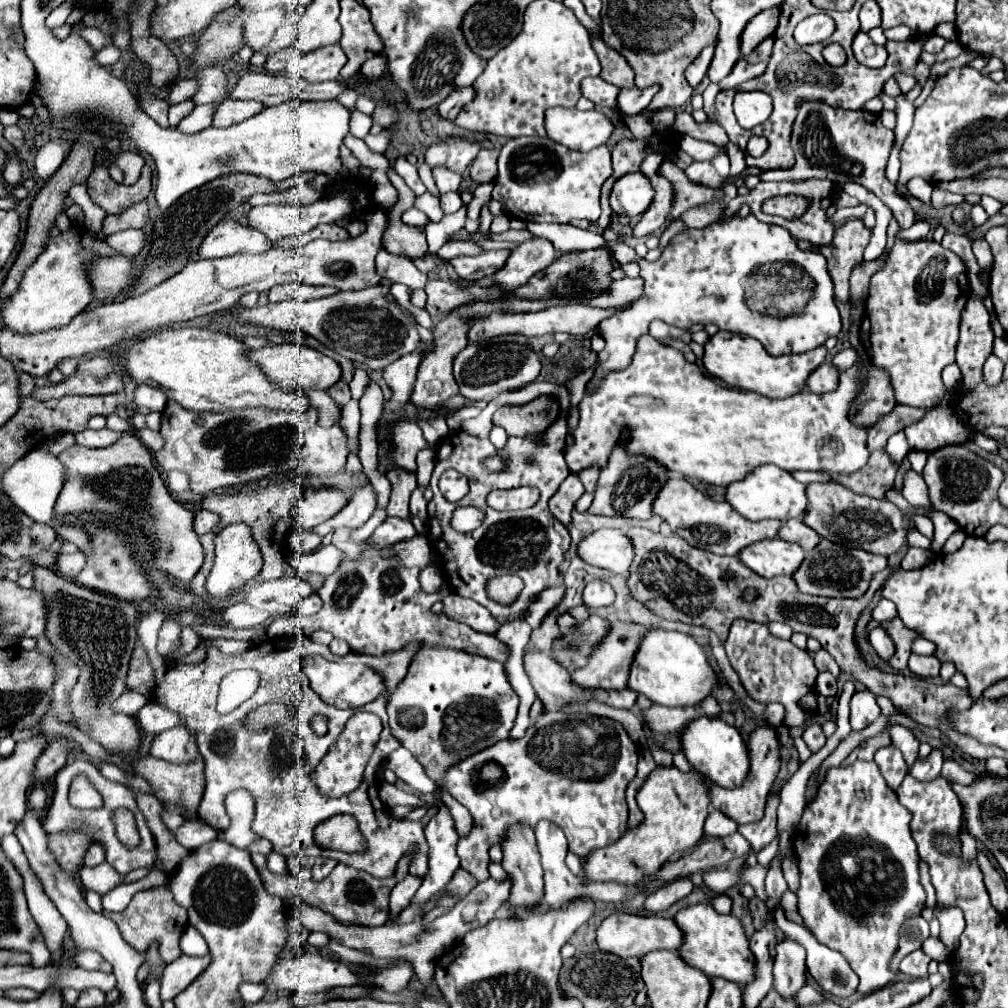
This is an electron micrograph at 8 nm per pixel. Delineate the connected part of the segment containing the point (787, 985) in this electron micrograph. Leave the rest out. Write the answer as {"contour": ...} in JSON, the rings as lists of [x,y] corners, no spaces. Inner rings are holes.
{"contour":[[[783,938],[777,944],[773,976],[775,976],[773,988],[781,998],[795,998],[795,994],[805,986],[807,982],[805,950],[797,942]]]}

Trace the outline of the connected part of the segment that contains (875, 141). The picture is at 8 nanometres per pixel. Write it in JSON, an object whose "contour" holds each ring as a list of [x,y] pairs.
{"contour":[[[805,100],[793,122],[791,148],[795,152],[795,166],[787,170],[783,180],[807,180],[807,178],[827,178],[837,184],[857,182],[867,190],[875,192],[887,206],[893,210],[899,228],[905,230],[915,222],[915,212],[909,202],[901,200],[895,192],[895,184],[891,184],[885,176],[887,158],[891,146],[895,142],[893,130],[887,130],[881,124],[879,114],[871,114],[867,110],[857,110],[857,132],[825,132],[825,104],[819,100]]]}

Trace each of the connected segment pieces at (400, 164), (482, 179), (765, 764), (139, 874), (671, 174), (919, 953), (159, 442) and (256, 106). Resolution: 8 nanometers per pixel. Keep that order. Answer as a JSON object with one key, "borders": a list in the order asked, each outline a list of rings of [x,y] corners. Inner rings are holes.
{"borders":[[[[397,158],[395,168],[397,168],[397,174],[407,182],[407,186],[409,186],[417,196],[419,196],[419,194],[423,194],[423,192],[427,190],[427,188],[425,188],[425,184],[421,182],[419,174],[417,174],[417,168],[415,168],[413,164],[409,164],[409,162],[407,162],[407,158]]],[[[481,150],[470,165],[470,177],[478,184],[494,181],[499,150]]],[[[757,728],[751,734],[751,740],[749,740],[749,754],[751,754],[751,770],[749,770],[745,782],[739,788],[727,790],[727,788],[721,788],[717,784],[711,786],[711,804],[713,804],[713,808],[717,808],[719,812],[727,814],[737,824],[757,822],[763,816],[767,796],[769,796],[771,786],[775,782],[775,776],[779,772],[779,740],[777,740],[777,732],[773,728]]],[[[101,862],[101,864],[93,866],[93,868],[83,866],[79,870],[79,876],[81,876],[81,882],[83,882],[85,890],[95,890],[99,894],[107,894],[109,890],[113,890],[121,882],[137,882],[137,880],[141,880],[143,876],[147,876],[147,872],[149,870],[133,870],[127,876],[119,876],[107,862]]],[[[665,160],[661,164],[659,174],[673,182],[673,188],[675,188],[675,194],[677,194],[677,200],[675,200],[673,210],[671,210],[671,218],[681,218],[687,210],[691,210],[695,206],[709,204],[713,200],[723,200],[723,190],[691,182],[685,176],[685,172],[669,160]]],[[[915,950],[911,954],[907,954],[901,964],[899,964],[899,970],[911,978],[927,978],[927,966],[929,966],[931,958],[923,952],[923,950]]],[[[149,428],[139,430],[137,436],[139,436],[139,440],[141,440],[149,450],[153,450],[153,452],[159,452],[159,450],[163,448],[163,444],[165,444],[163,436],[159,436],[159,432],[153,432],[153,430],[149,430]]],[[[225,98],[217,106],[217,112],[215,112],[215,118],[213,118],[213,126],[217,126],[217,128],[233,126],[237,122],[243,122],[243,120],[255,116],[263,108],[265,108],[265,104],[255,102],[255,100],[233,100],[233,98]]]]}

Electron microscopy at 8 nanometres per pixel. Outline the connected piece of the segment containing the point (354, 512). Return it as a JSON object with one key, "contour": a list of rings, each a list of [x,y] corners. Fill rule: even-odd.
{"contour":[[[369,478],[365,480],[365,484],[361,488],[355,490],[353,498],[345,504],[345,508],[341,508],[341,512],[337,512],[337,516],[333,516],[331,520],[319,524],[313,528],[313,532],[325,536],[329,532],[333,532],[339,526],[347,526],[347,528],[361,528],[373,514],[377,506],[377,494],[373,490],[373,484],[369,482]]]}

